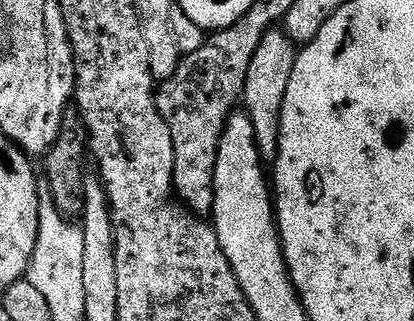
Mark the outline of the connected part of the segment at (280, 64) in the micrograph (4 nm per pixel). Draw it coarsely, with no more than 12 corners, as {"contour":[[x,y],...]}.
{"contour":[[267,32],[250,58],[243,111],[260,159],[275,161],[297,47]]}

